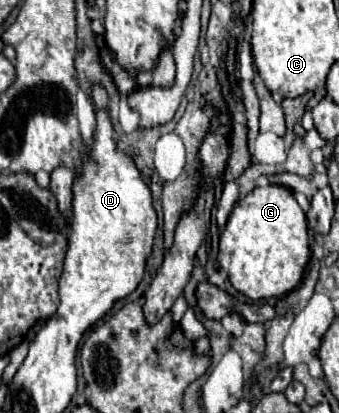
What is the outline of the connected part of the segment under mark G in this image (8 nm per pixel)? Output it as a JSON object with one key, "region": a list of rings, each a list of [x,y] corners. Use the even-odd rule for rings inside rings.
{"region":[[[267,184],[253,188],[235,204],[227,226],[221,232],[217,262],[229,274],[235,290],[251,300],[267,300],[295,290],[309,258],[311,250],[305,212],[287,188]]]}

